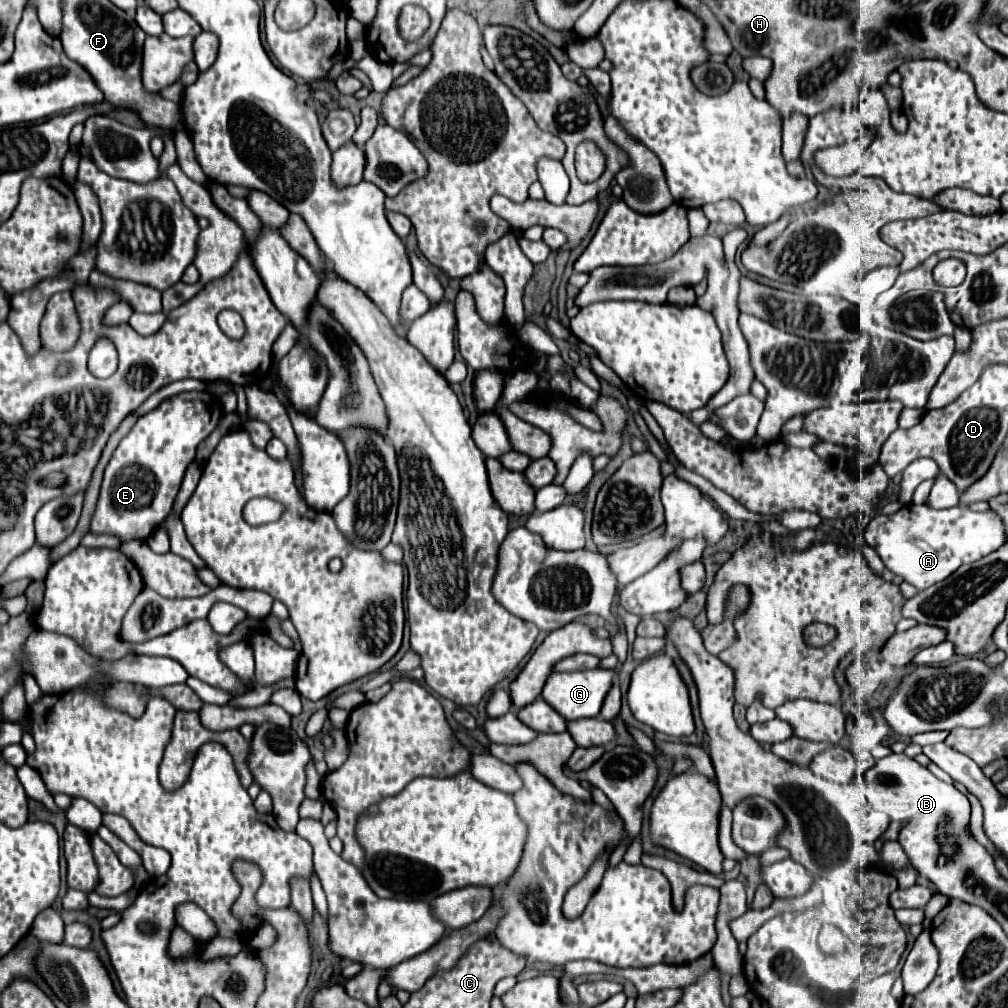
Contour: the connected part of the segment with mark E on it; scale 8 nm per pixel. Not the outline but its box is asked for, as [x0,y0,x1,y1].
[90,391,222,541]

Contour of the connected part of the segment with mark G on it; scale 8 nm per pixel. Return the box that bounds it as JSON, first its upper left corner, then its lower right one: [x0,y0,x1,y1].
[542,669,616,721]

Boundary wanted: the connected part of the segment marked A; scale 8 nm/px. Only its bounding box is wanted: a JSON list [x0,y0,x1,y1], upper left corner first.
[864,503,1004,589]

